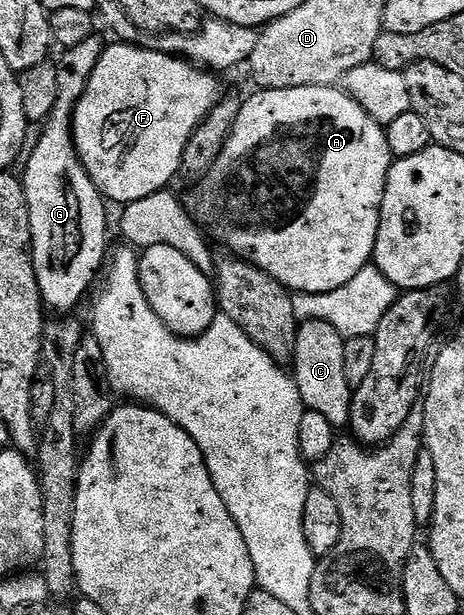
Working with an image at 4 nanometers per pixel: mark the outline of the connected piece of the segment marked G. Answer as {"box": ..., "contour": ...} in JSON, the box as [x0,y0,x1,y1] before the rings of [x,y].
{"box":[21,35,109,315],"contour":[[[92,35],[89,39],[81,39],[74,43],[68,44],[67,49],[59,58],[54,62],[57,67],[57,101],[53,103],[53,111],[51,116],[47,118],[46,121],[42,122],[41,129],[43,129],[43,134],[39,137],[39,142],[35,146],[32,144],[30,146],[29,152],[26,154],[27,157],[27,170],[21,173],[21,180],[23,183],[23,190],[27,196],[27,206],[29,207],[29,227],[31,228],[31,258],[33,259],[33,267],[35,268],[35,274],[37,275],[37,283],[39,284],[39,290],[43,296],[44,306],[48,310],[56,309],[56,314],[67,315],[72,312],[71,308],[82,299],[87,293],[87,288],[95,281],[95,272],[99,268],[104,268],[105,262],[109,257],[109,249],[107,253],[107,209],[108,206],[105,204],[105,198],[102,193],[100,193],[99,188],[93,183],[93,179],[89,179],[89,175],[85,171],[85,167],[81,163],[81,159],[77,155],[75,150],[75,136],[71,134],[71,119],[75,114],[75,104],[81,99],[81,95],[85,91],[85,87],[89,83],[89,79],[93,75],[93,71],[97,67],[97,63],[101,59],[105,48],[105,41],[99,38],[99,35]]]}

